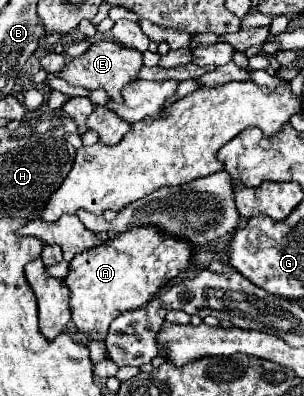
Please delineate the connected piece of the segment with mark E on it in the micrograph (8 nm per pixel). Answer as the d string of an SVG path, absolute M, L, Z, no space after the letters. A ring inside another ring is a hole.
M102 39L102 41L94 41L80 57L70 59L68 65L64 65L64 69L56 73L56 77L64 79L68 85L74 87L86 87L86 89L104 87L108 97L112 97L114 101L122 101L120 99L122 87L128 85L132 79L136 79L140 69L142 69L142 55L136 49L126 49L116 41Z

